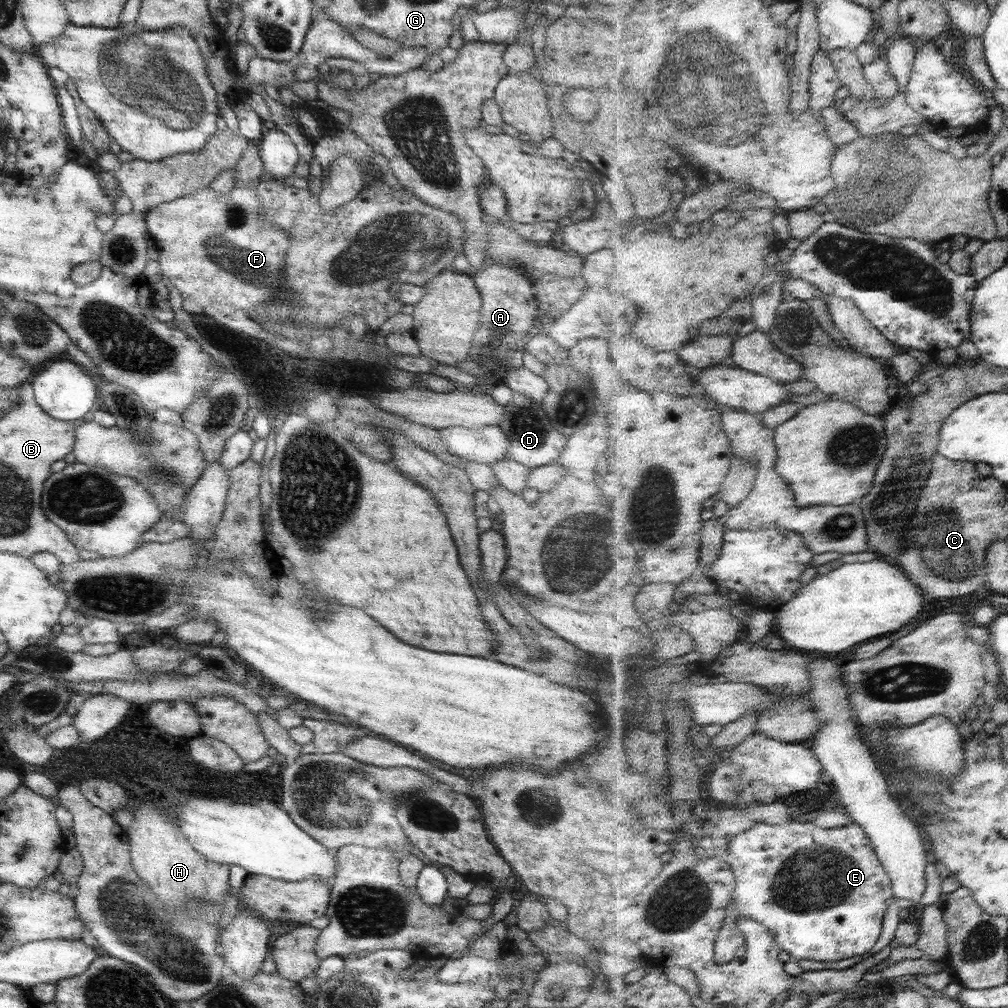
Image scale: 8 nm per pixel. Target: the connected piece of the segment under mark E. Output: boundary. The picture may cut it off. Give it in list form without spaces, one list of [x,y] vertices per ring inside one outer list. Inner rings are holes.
[[[791,820],[777,826],[759,822],[730,839],[725,861],[733,867],[737,884],[727,908],[728,918],[716,941],[717,963],[731,963],[747,954],[745,936],[737,928],[737,920],[741,916],[765,925],[773,935],[773,940],[798,964],[801,960],[835,962],[861,957],[880,941],[887,908],[897,900],[892,878],[878,857],[872,839],[857,823],[841,828],[819,828],[811,822],[803,824]]]

